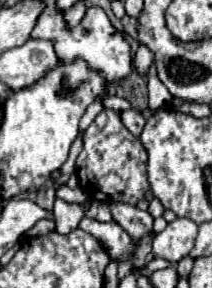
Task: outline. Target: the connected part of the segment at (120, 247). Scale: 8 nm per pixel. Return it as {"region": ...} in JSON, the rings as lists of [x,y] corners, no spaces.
{"region":[[[83,218],[79,222],[79,228],[93,234],[113,260],[129,260],[135,252],[135,242],[129,238],[129,234],[125,234],[121,226],[117,226],[117,222],[99,222],[93,218]]]}

